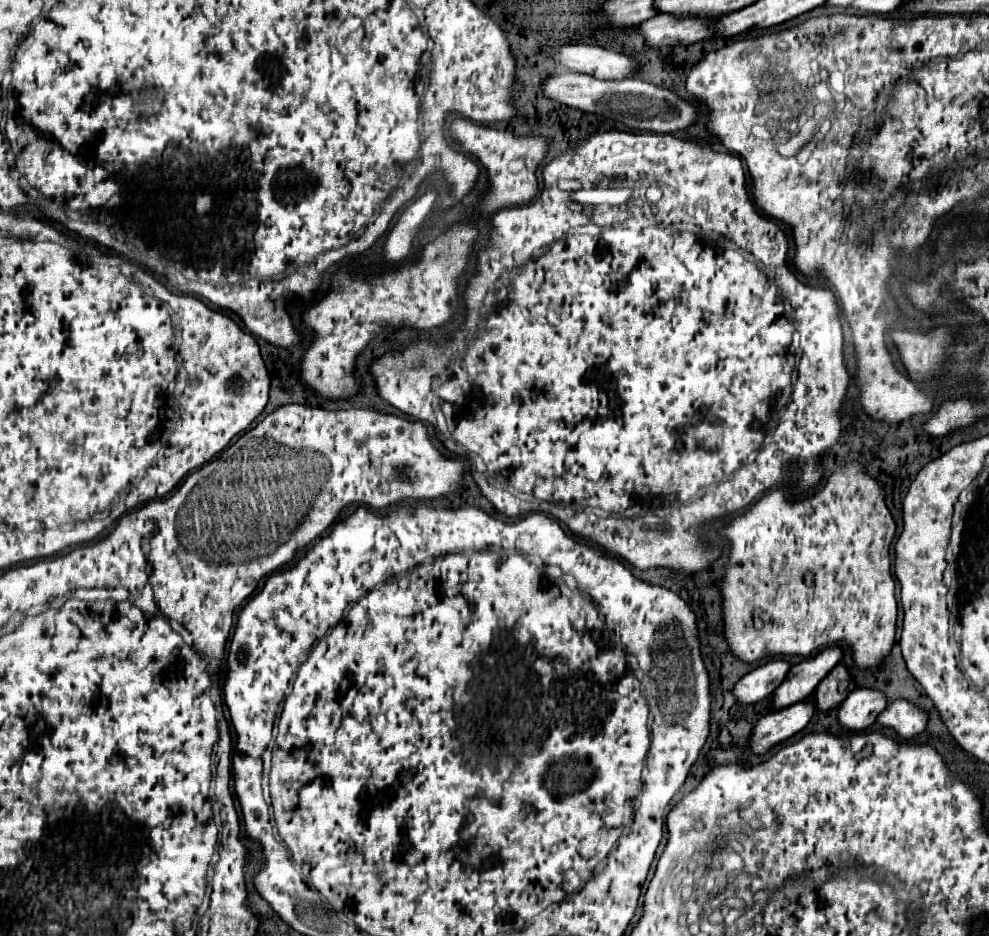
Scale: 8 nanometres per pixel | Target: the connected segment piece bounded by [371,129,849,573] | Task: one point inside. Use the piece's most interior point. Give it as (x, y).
(698, 279)

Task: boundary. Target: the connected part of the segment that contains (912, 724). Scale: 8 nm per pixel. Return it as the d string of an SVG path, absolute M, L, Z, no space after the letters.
M905 699L889 703L877 717L877 725L893 729L901 739L913 739L927 725L927 715Z

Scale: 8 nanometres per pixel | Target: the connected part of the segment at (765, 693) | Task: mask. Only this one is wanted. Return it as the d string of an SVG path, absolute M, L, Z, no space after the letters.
M769 661L753 671L749 671L745 677L741 677L735 687L731 689L731 693L735 695L737 703L743 705L753 705L759 703L761 699L769 697L779 683L783 681L783 677L789 671L789 663L787 661Z

